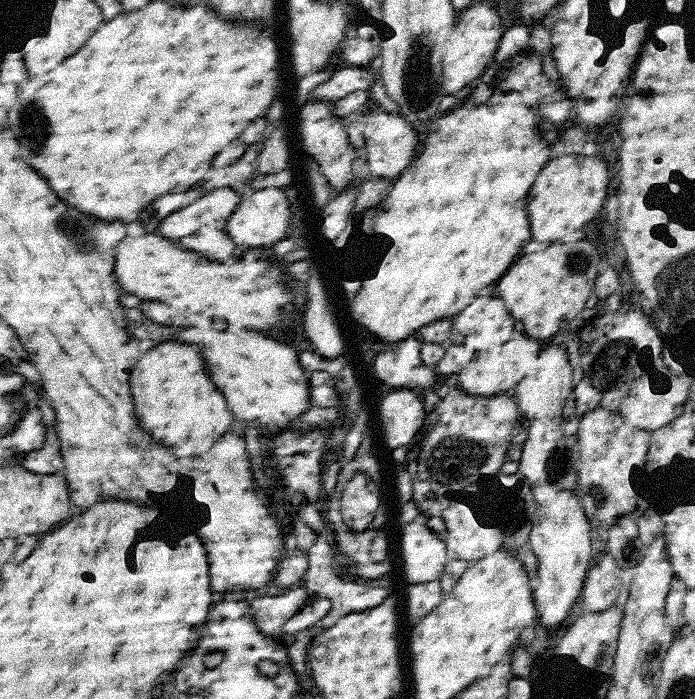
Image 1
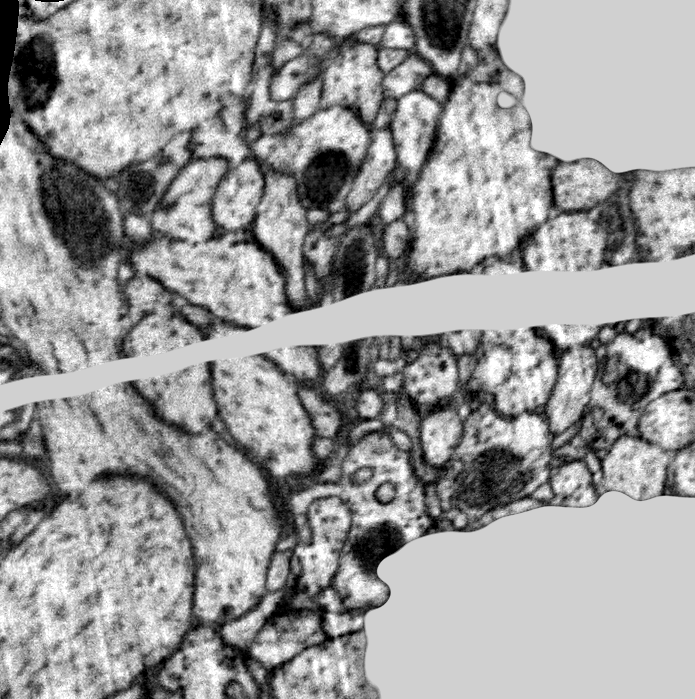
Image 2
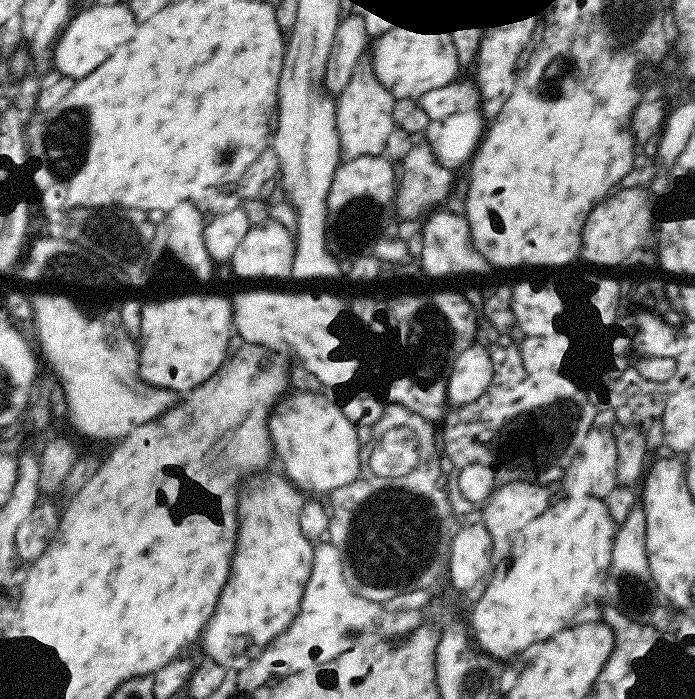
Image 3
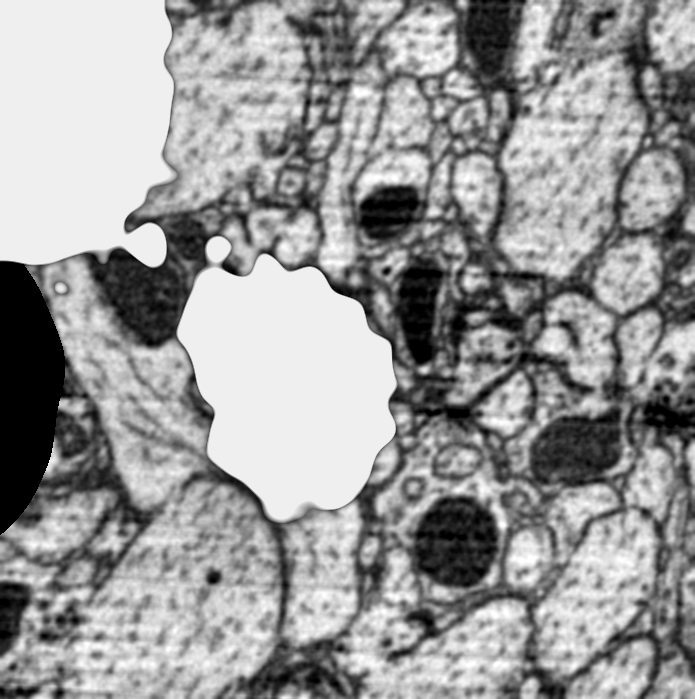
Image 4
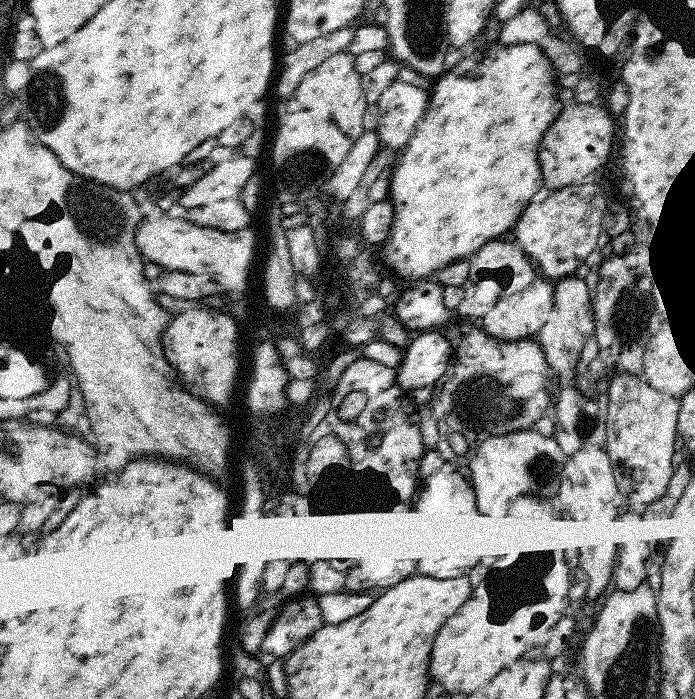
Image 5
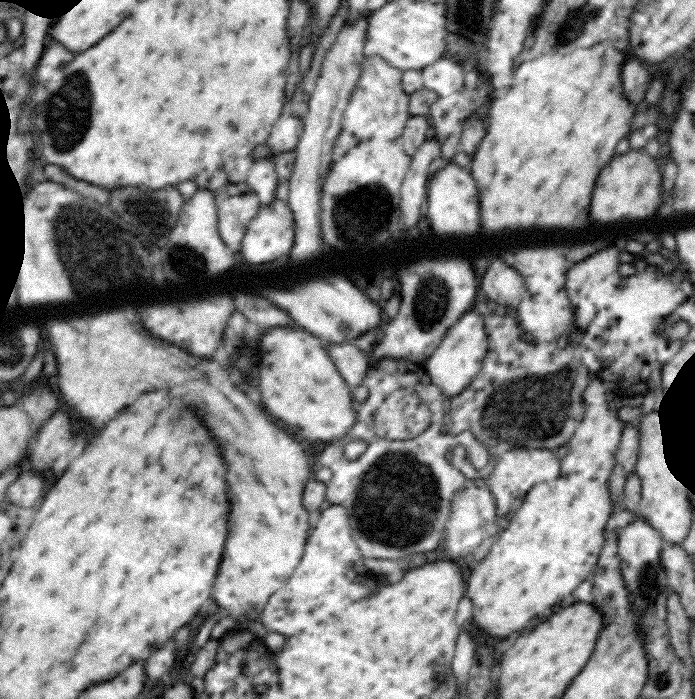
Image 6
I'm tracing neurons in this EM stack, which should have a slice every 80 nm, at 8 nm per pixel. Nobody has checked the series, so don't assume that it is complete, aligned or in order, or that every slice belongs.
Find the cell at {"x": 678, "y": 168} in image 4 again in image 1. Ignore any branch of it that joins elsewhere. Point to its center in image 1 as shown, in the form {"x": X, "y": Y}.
{"x": 572, "y": 189}

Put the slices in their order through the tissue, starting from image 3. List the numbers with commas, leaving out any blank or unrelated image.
3, 6, 4, 2, 5, 1

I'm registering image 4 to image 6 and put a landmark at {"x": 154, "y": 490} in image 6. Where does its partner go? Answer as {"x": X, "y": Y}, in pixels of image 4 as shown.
{"x": 216, "y": 553}

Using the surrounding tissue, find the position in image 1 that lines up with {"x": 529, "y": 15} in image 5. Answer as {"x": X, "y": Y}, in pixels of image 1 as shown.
{"x": 534, "y": 55}

